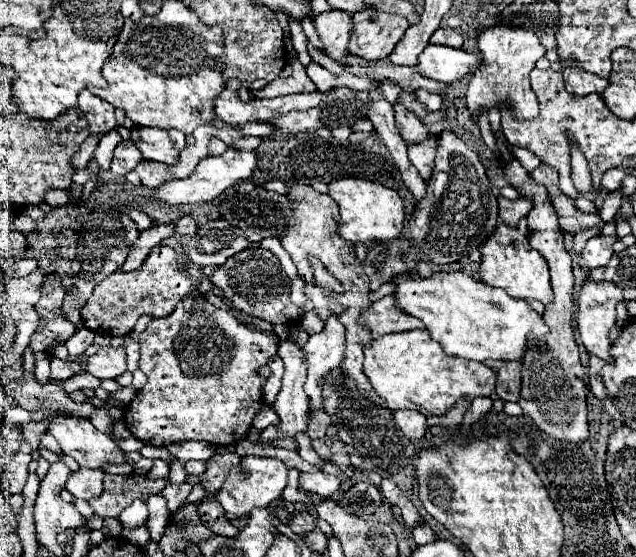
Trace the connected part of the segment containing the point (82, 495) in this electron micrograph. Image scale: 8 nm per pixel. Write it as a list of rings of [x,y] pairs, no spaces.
[[[79,468],[69,476],[65,488],[79,500],[99,498],[103,492],[103,472],[91,472],[91,468]]]

